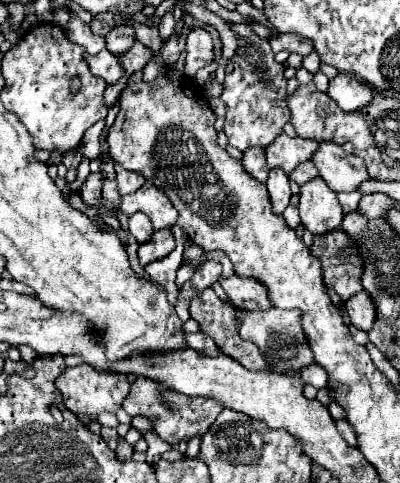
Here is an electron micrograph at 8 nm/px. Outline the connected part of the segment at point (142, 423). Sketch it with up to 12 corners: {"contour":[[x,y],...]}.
{"contour":[[142,415],[132,417],[132,427],[142,435],[154,433],[154,423]]}

